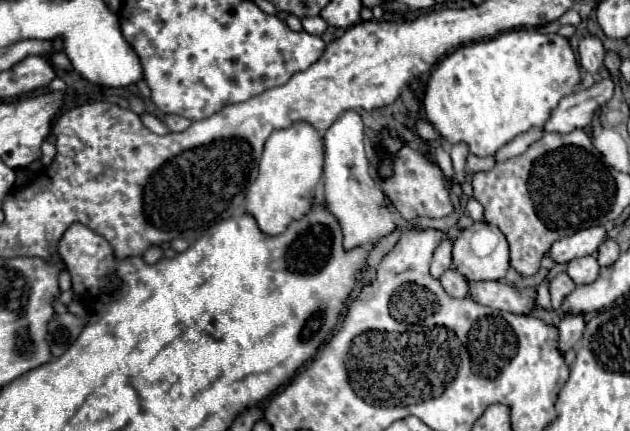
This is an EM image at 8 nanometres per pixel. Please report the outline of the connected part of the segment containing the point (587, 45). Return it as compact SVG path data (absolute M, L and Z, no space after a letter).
M584 36L580 40L578 54L580 54L582 68L588 70L588 72L592 72L592 74L596 74L600 70L600 66L604 64L606 50L604 50L600 38L596 38L596 36Z

